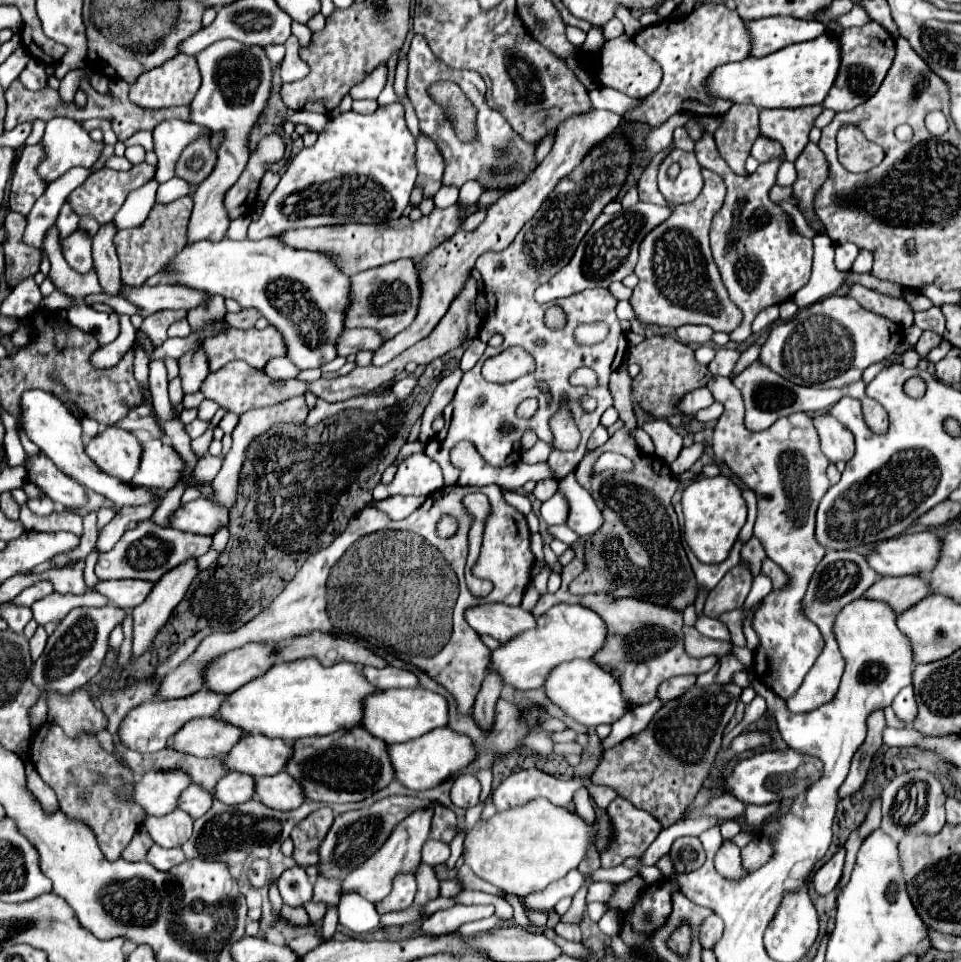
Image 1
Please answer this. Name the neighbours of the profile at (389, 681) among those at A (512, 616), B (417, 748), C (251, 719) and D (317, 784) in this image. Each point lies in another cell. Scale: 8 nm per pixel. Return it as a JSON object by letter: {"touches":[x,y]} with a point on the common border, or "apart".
{"A":"apart","B":"apart","C":{"touches":[368,680]},"D":"apart"}

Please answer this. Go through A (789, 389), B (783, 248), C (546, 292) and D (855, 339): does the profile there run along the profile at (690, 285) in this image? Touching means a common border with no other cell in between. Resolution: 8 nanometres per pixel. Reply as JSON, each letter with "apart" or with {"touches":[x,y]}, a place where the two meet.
{"A":"apart","B":{"touches":[711,249]},"C":{"touches":[644,237]},"D":"apart"}

